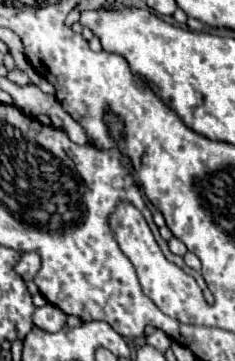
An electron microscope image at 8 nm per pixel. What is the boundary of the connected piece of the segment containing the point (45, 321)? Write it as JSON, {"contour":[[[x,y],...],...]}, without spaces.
{"contour":[[[46,304],[42,308],[36,308],[34,324],[46,332],[58,332],[66,324],[66,314],[60,308]]]}

